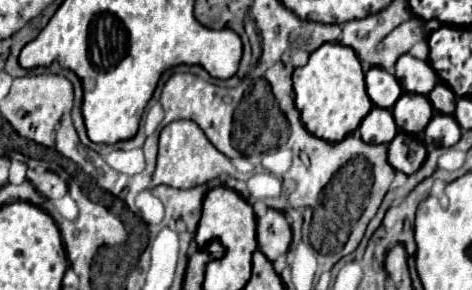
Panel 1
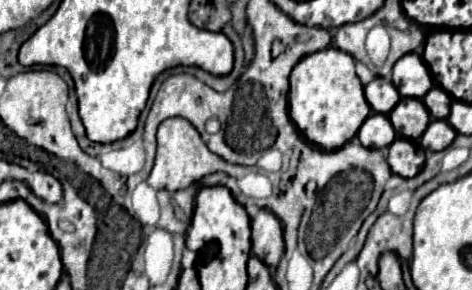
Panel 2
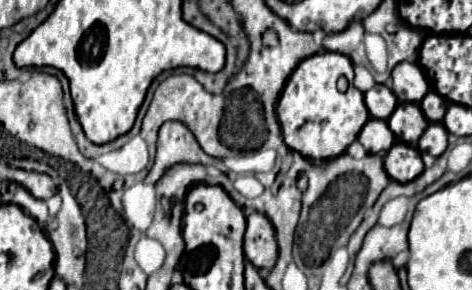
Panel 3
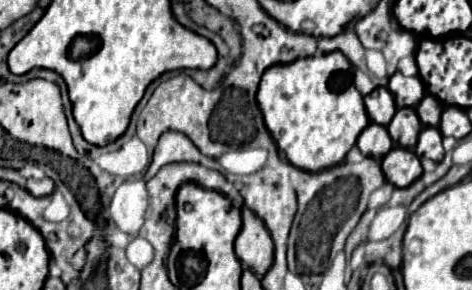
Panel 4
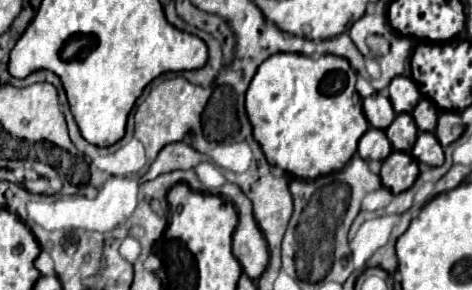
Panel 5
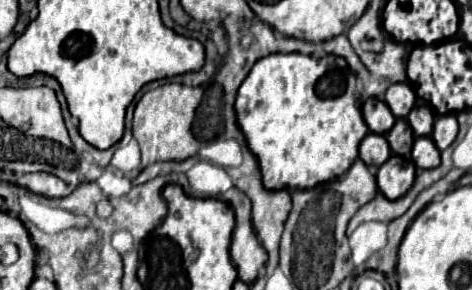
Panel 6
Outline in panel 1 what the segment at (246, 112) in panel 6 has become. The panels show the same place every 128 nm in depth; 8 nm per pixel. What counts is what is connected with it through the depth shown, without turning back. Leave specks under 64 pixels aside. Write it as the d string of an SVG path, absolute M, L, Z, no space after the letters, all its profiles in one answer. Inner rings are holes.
M338 42L322 44L310 54L306 66L294 70L294 94L306 130L328 142L346 138L372 110L372 100L366 94L364 72L356 52Z

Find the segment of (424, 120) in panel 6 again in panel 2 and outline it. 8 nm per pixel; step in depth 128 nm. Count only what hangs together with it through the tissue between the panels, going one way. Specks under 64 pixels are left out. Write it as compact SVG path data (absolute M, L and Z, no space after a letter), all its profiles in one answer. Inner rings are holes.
M440 86L432 88L432 92L428 92L428 96L424 96L424 104L430 110L432 118L448 118L450 106L452 106L452 96L448 96L448 92L444 92Z

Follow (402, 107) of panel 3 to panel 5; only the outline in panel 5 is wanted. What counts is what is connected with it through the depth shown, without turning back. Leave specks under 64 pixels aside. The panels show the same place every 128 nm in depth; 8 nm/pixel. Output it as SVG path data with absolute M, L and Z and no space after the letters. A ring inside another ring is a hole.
M406 112L404 114L398 114L396 120L386 128L386 136L390 138L390 142L392 142L392 146L396 150L410 152L412 150L412 144L416 142L416 136L418 136L416 122Z

